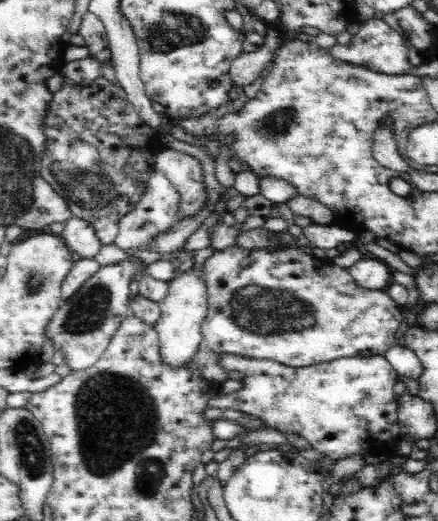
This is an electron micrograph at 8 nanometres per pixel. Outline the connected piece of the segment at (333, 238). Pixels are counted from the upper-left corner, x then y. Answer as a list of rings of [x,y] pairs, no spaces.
[[[314,223],[303,228],[303,232],[307,238],[307,242],[311,247],[320,248],[320,250],[336,249],[340,244],[345,242],[355,242],[357,234],[355,231],[346,230],[338,226],[317,225]]]

